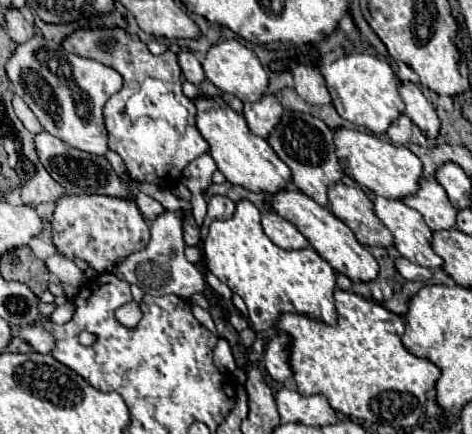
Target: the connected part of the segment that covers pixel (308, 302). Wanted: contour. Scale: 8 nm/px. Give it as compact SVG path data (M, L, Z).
M239 200L235 204L235 214L229 220L215 220L209 226L207 238L205 238L205 256L209 260L209 270L221 280L225 282L235 294L239 294L245 304L247 304L247 312L249 312L249 320L253 322L253 330L257 332L257 340L249 350L249 360L251 362L259 362L263 358L263 344L267 336L275 334L275 322L279 318L279 314L283 312L301 312L307 316L313 316L325 324L335 324L337 322L337 310L335 310L335 300L333 300L333 292L335 292L335 270L329 266L329 262L325 262L313 248L305 248L305 250L283 250L279 246L275 246L263 232L261 228L261 214L255 208L253 202L249 200Z

